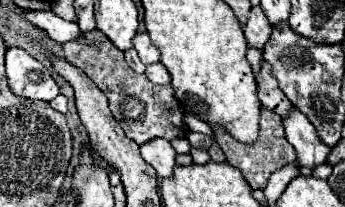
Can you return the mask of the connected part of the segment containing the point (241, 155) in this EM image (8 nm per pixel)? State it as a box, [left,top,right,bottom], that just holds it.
[213,108,297,188]

